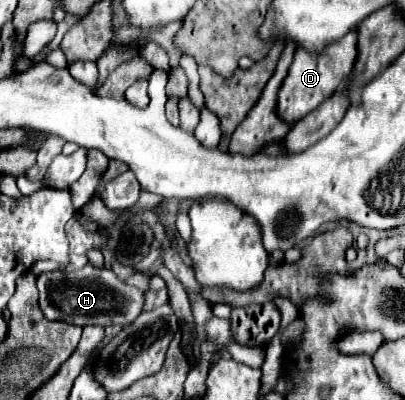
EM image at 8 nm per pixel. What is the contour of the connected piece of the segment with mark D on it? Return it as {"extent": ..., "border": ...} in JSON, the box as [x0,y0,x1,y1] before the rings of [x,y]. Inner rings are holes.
{"extent":[277,29,357,125],"border":[[[355,29],[347,37],[343,37],[343,41],[339,41],[339,45],[331,45],[331,49],[327,49],[327,53],[323,53],[323,57],[311,57],[311,53],[295,53],[289,73],[279,89],[279,99],[277,99],[279,119],[293,125],[301,117],[305,117],[313,109],[317,109],[327,97],[331,97],[335,93],[339,83],[343,85],[345,79],[351,75],[355,57],[357,57]]]}

